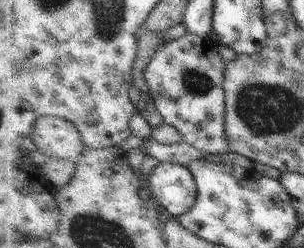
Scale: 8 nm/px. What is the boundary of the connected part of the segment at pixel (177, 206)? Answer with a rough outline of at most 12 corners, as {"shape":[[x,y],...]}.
{"shape":[[162,162],[148,177],[172,216],[198,204],[190,166]]}

